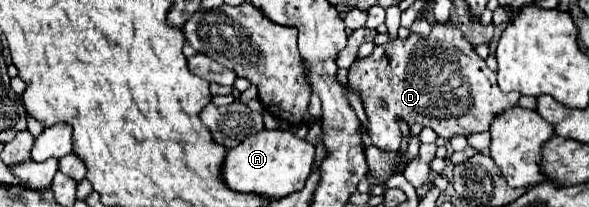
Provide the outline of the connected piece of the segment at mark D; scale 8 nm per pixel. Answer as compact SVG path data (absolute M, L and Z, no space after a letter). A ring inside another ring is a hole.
M446 24L432 26L428 38L410 34L408 40L394 40L376 46L366 60L358 60L350 66L348 86L358 86L358 90L366 94L364 110L370 120L370 138L372 144L380 150L398 150L400 132L398 122L394 122L394 118L404 118L410 124L420 122L422 126L430 126L432 130L436 130L440 138L452 140L456 134L470 136L474 132L488 132L492 120L508 108L514 108L520 100L518 92L506 94L498 88L496 72L486 66L486 62L476 54L474 46L470 46L470 42L462 38L460 30L454 30Z

